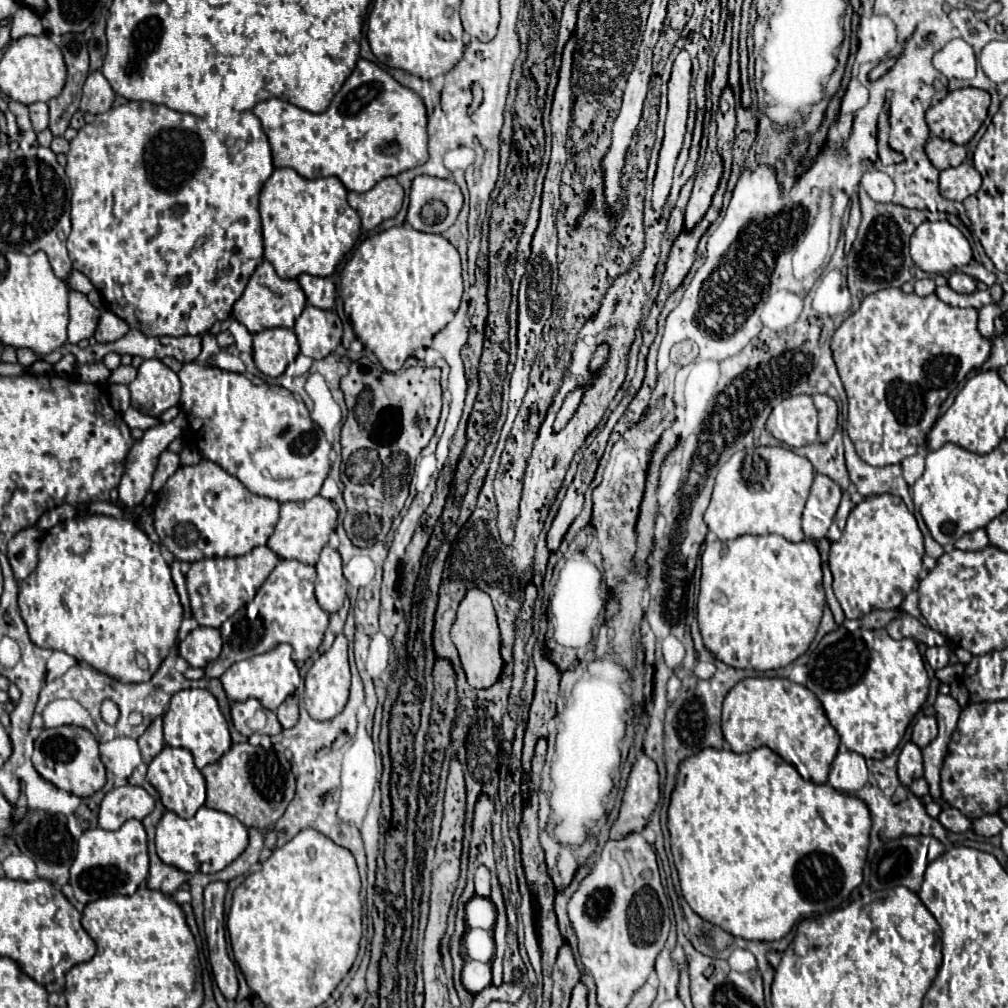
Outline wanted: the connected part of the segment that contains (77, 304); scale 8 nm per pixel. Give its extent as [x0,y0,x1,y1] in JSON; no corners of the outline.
[68,289,104,343]

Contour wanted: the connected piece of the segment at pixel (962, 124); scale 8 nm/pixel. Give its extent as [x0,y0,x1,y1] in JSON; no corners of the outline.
[926,87,988,145]

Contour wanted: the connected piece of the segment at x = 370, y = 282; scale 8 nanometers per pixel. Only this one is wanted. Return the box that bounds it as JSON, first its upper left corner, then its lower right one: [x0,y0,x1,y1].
[339,225,464,371]

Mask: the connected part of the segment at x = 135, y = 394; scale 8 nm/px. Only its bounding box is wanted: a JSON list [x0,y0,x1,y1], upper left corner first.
[130,359,180,417]

